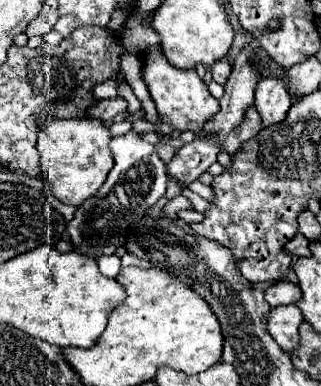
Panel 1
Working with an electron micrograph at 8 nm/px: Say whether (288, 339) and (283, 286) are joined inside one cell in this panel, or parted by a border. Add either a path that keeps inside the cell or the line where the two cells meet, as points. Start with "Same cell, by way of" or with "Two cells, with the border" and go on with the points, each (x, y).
Two cells, with the border (271, 308), (297, 304)

